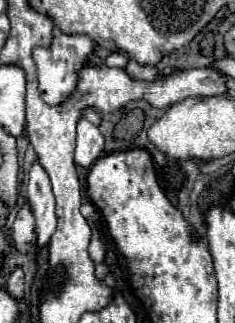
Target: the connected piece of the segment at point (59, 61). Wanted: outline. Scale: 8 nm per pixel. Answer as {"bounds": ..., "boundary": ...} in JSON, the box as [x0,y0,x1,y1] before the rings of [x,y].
{"bounds":[32,35,94,105],"boundary":[[[56,35],[50,43],[50,47],[36,47],[32,57],[38,65],[38,83],[42,99],[48,105],[60,105],[64,103],[76,89],[78,75],[84,65],[90,63],[90,57],[94,53],[94,41],[88,35]]]}

